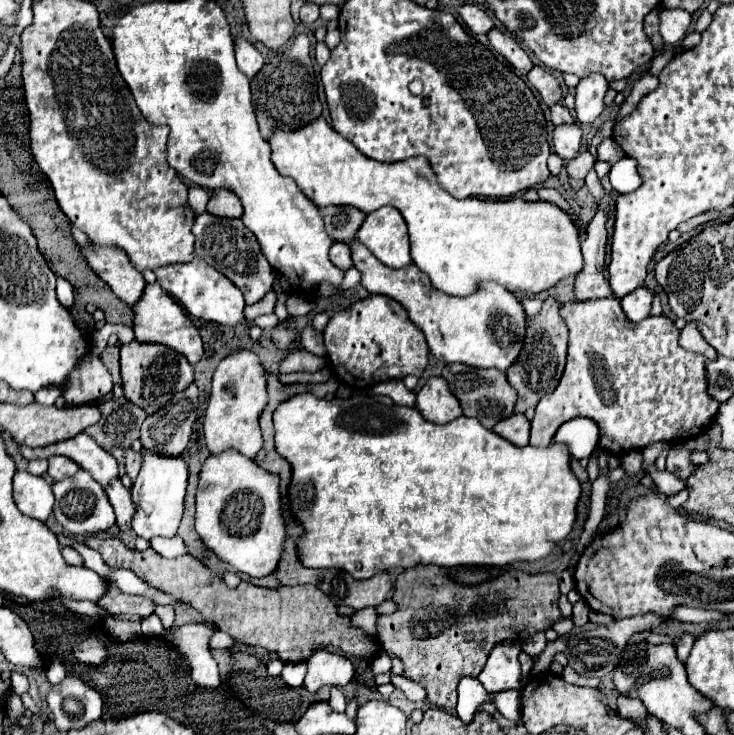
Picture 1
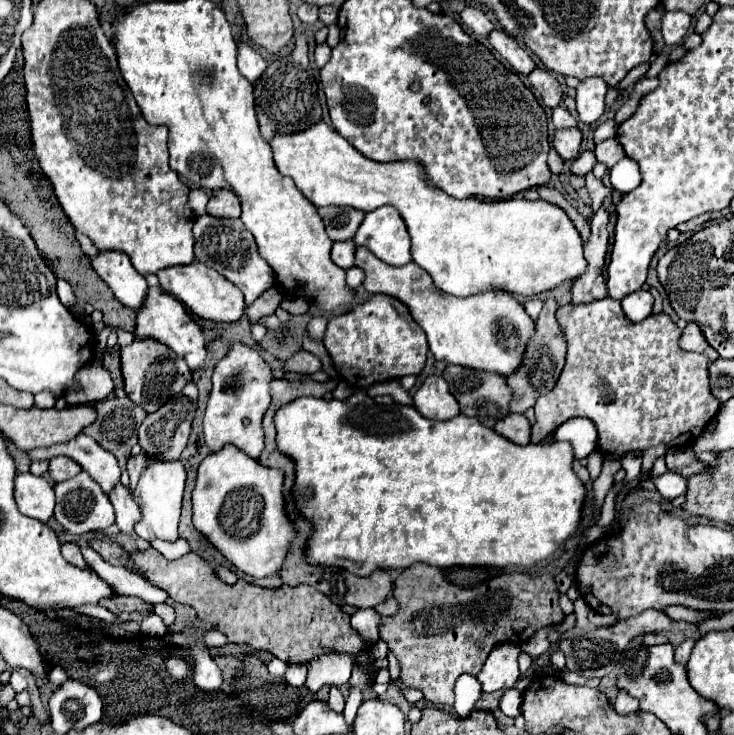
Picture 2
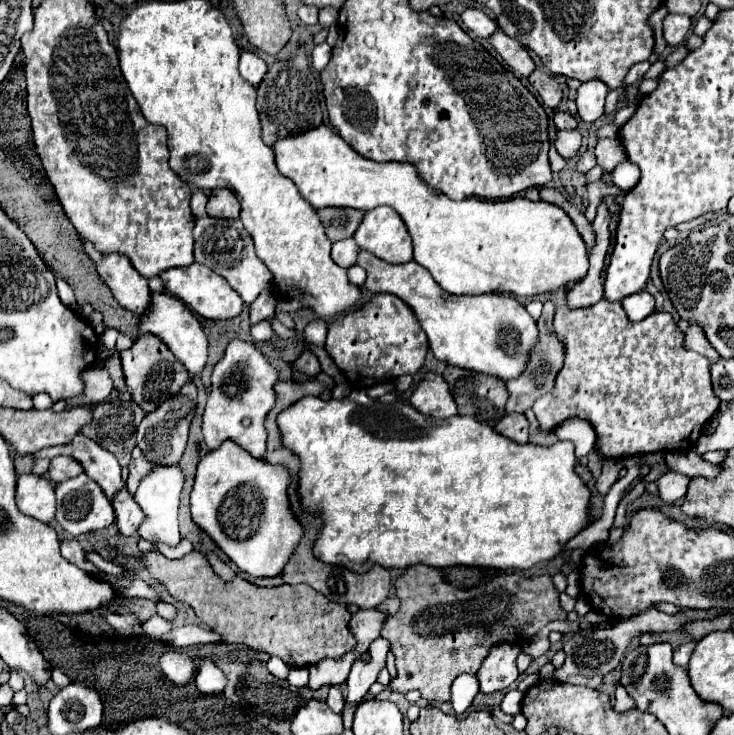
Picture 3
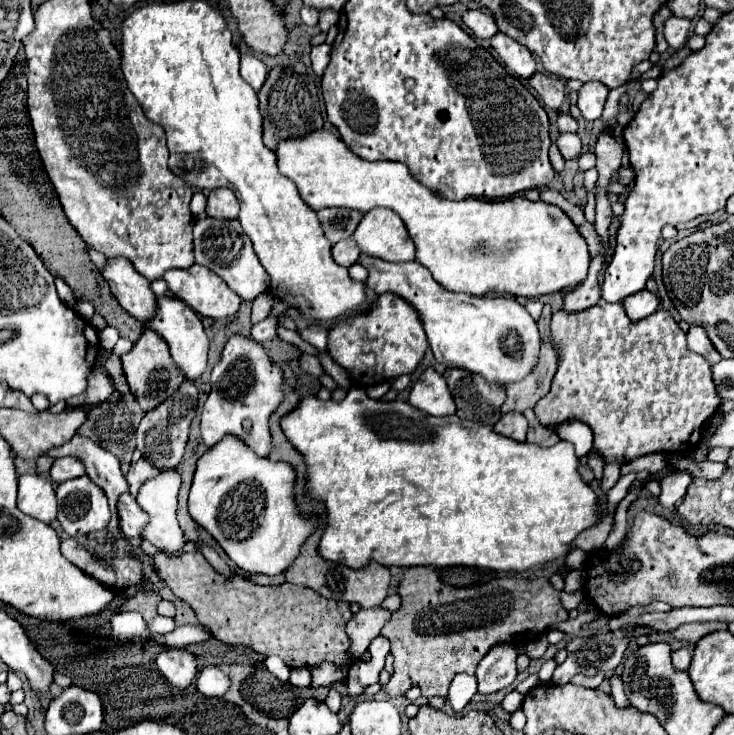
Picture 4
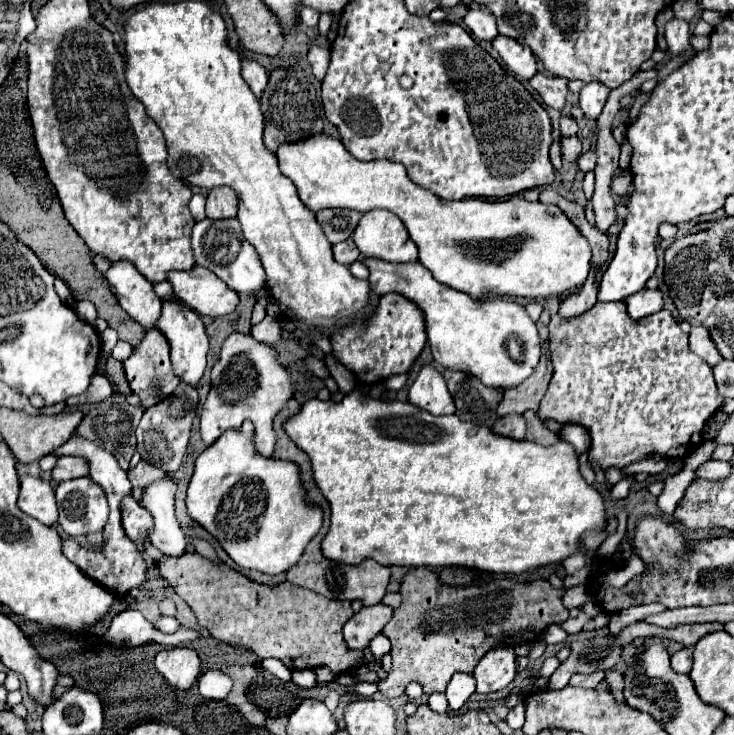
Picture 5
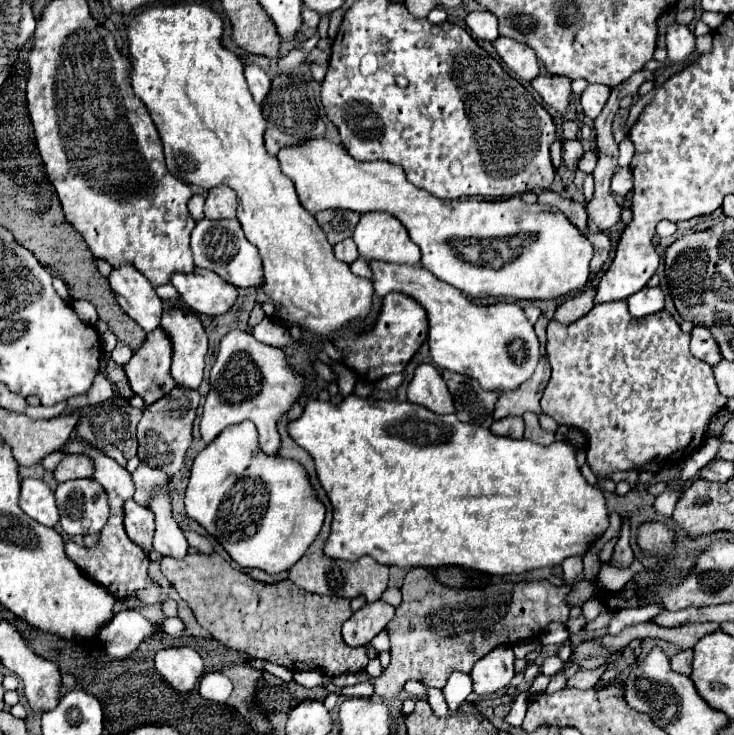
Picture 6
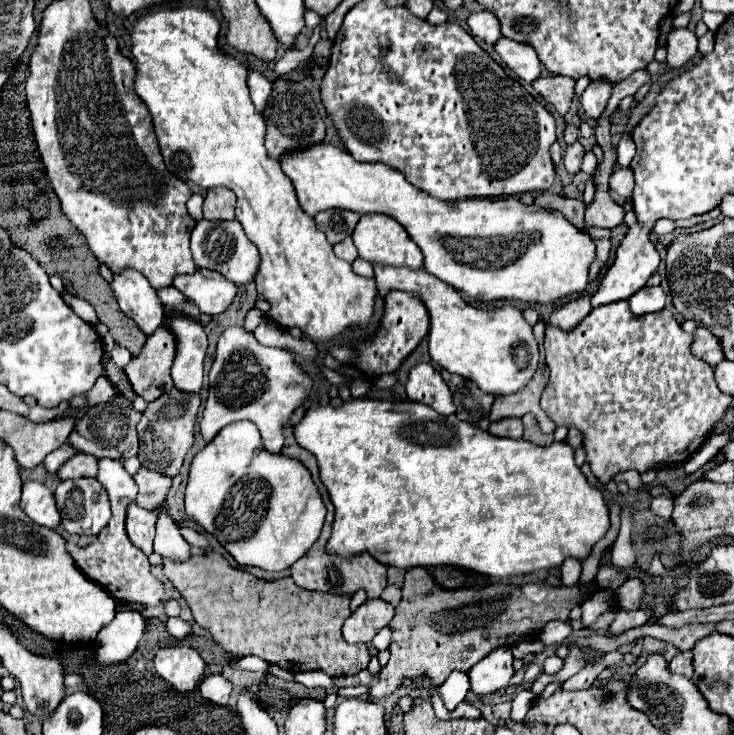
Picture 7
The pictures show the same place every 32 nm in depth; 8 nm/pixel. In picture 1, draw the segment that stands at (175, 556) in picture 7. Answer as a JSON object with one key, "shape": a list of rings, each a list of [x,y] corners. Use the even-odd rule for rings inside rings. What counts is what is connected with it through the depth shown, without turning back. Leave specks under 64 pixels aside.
{"shape":[[[142,450],[142,456],[144,456],[144,464],[138,474],[138,480],[132,486],[132,500],[138,506],[138,514],[132,522],[132,530],[136,532],[136,536],[144,540],[150,540],[154,536],[174,538],[182,518],[182,510],[184,510],[188,466],[182,458],[158,456],[144,450]]]}

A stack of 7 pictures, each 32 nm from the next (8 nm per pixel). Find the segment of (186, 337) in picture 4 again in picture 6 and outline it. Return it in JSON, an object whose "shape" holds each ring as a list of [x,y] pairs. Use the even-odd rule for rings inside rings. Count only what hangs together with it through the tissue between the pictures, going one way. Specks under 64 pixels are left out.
{"shape":[[[166,308],[160,326],[168,332],[168,336],[172,336],[172,346],[174,346],[172,378],[180,388],[198,390],[202,382],[202,372],[204,372],[204,356],[208,352],[208,338],[200,318],[186,308]]]}

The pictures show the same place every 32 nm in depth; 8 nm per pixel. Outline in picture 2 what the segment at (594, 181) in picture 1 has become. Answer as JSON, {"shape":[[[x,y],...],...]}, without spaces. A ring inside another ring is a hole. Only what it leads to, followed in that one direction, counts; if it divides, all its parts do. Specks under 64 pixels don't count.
{"shape":[[[586,176],[586,188],[590,192],[590,198],[592,198],[592,210],[598,210],[600,204],[604,202],[606,196],[610,196],[610,190],[602,184],[602,180],[596,180],[594,176]]]}

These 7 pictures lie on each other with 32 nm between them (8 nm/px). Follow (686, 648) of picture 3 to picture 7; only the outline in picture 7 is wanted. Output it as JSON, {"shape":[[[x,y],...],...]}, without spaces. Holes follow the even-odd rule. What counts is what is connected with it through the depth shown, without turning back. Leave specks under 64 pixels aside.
{"shape":[[[680,652],[678,656],[672,658],[672,662],[668,664],[670,672],[674,674],[682,674],[686,678],[694,676],[694,666],[692,666],[692,652]]]}

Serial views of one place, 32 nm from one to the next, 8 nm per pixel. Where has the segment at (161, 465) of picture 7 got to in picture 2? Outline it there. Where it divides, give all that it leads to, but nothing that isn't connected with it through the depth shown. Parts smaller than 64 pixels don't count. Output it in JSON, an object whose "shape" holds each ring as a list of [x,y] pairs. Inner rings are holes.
{"shape":[[[188,382],[176,400],[166,402],[162,408],[158,408],[156,412],[152,412],[144,418],[144,422],[138,430],[138,444],[150,460],[160,460],[160,462],[180,460],[180,454],[182,454],[182,450],[186,448],[186,442],[188,442],[190,424],[194,420],[196,398],[198,398],[196,384]]]}

